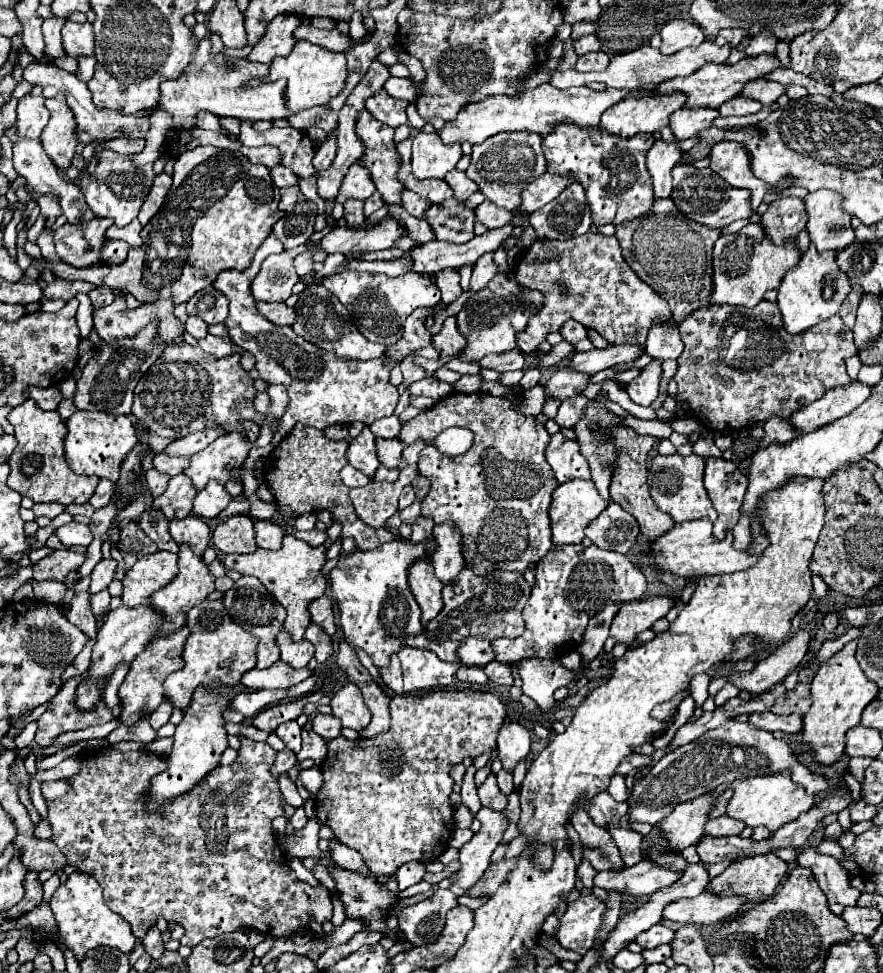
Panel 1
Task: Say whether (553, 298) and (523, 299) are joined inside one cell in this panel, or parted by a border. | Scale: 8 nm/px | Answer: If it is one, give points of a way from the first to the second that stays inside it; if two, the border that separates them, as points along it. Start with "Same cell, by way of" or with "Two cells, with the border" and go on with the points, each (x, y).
Two cells, with the border (512, 270), (513, 279), (520, 285), (520, 288), (540, 291), (543, 296), (543, 308), (536, 315), (531, 315), (526, 329), (518, 332), (516, 338)

